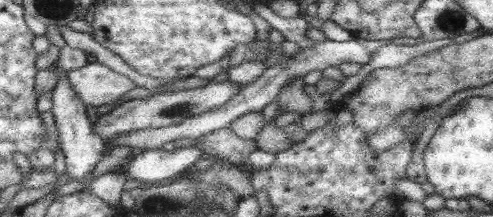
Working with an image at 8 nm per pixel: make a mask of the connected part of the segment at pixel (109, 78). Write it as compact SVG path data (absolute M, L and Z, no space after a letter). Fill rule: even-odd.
M98 62L67 71L65 76L80 103L89 111L117 101L118 97L135 87L133 81Z

